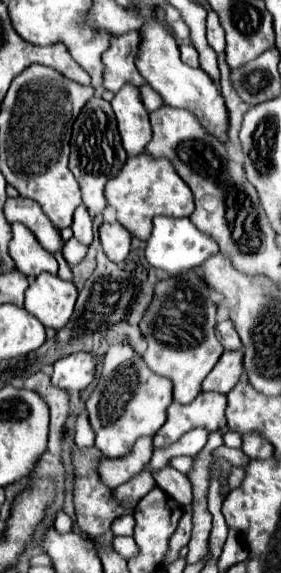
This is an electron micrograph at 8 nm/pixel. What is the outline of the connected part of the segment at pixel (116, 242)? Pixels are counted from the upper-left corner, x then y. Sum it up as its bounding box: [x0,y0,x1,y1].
[99,224,131,262]

